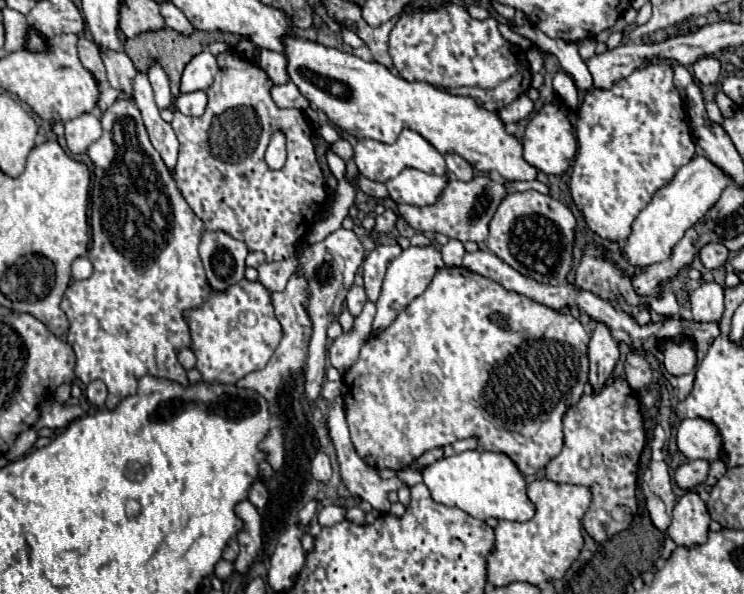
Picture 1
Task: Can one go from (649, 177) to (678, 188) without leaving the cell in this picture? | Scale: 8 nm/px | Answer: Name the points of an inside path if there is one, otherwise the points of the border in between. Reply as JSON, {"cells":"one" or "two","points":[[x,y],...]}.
{"cells":"two","points":[[623,245],[630,237],[633,221],[649,204],[652,196],[660,188],[668,185],[676,175],[676,172],[682,166],[688,164],[697,153]]}

